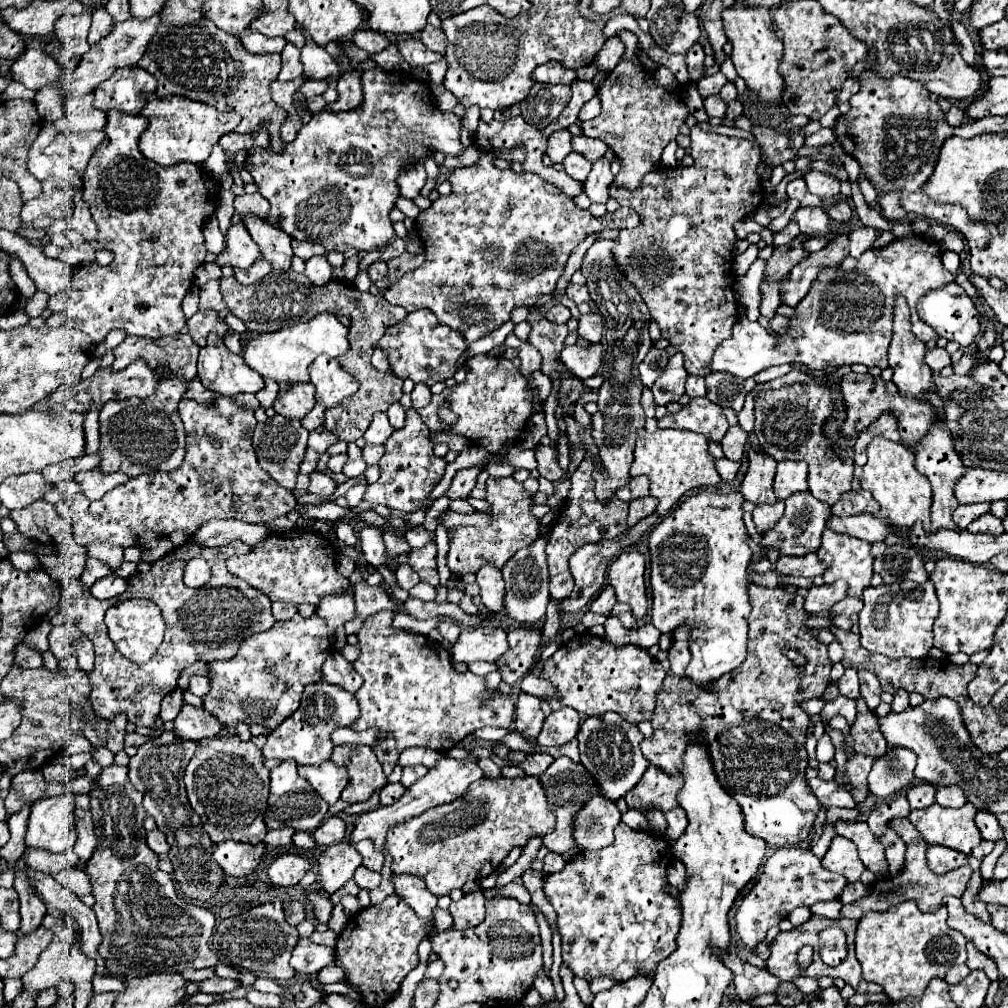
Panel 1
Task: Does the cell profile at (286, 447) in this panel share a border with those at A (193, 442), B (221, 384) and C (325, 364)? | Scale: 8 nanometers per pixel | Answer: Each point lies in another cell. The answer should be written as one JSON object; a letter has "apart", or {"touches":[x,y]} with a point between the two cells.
{"A":{"touches":[262,467]},"B":"apart","C":"apart"}

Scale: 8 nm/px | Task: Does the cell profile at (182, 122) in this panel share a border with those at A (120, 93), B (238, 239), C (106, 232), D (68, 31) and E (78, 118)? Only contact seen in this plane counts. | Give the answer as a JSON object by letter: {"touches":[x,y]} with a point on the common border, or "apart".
{"A":{"touches":[144,99]},"B":"apart","C":{"touches":[151,158]},"D":"apart","E":"apart"}

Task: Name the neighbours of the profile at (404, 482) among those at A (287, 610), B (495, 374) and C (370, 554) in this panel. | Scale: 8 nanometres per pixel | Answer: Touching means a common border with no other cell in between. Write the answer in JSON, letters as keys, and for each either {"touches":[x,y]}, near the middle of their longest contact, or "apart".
{"A":"apart","B":{"touches":[423,422]},"C":"apart"}

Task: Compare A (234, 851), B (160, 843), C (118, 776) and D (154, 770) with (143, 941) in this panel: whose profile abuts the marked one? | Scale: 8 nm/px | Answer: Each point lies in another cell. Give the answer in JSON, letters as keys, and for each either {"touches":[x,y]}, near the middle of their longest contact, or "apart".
{"A":"apart","B":{"touches":[149,846]},"C":{"touches":[110,786]},"D":{"touches":[141,798]}}

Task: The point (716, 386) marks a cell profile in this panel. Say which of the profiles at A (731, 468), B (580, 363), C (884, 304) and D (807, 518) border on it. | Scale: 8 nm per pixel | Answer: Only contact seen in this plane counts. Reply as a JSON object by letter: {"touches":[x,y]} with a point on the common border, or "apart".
{"A":"apart","B":"apart","C":{"touches":[728,373]},"D":"apart"}

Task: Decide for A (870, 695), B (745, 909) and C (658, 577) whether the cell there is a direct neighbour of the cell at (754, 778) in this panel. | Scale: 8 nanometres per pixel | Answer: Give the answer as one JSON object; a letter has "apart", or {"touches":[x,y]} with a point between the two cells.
{"A":"apart","B":{"touches":[789,845]},"C":{"touches":[690,649]}}

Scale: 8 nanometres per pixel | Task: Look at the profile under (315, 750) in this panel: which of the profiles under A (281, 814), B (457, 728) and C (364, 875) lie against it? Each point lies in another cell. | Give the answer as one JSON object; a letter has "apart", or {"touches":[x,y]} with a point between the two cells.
{"A":{"touches":[293,759]},"B":{"touches":[359,709]},"C":"apart"}

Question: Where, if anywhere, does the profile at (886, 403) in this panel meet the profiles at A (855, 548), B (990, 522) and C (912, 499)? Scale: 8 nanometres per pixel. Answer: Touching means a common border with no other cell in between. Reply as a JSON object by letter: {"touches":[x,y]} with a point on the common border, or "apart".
{"A":"apart","B":"apart","C":{"touches":[906,446]}}

